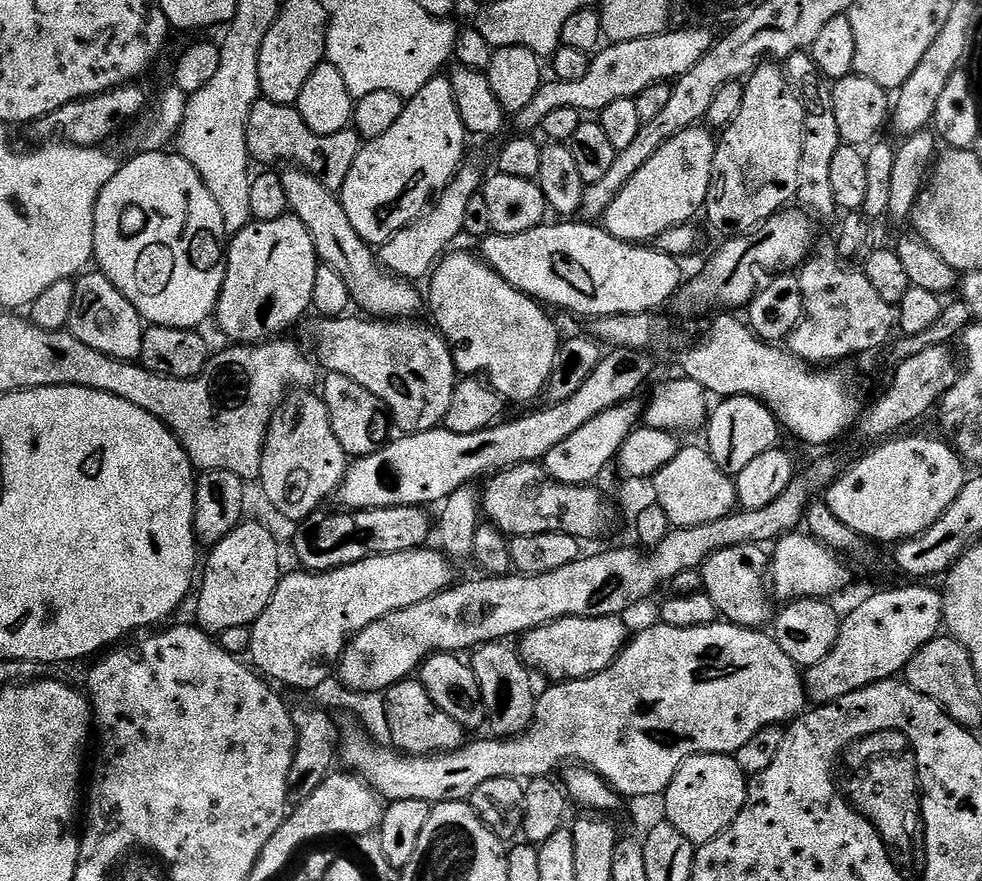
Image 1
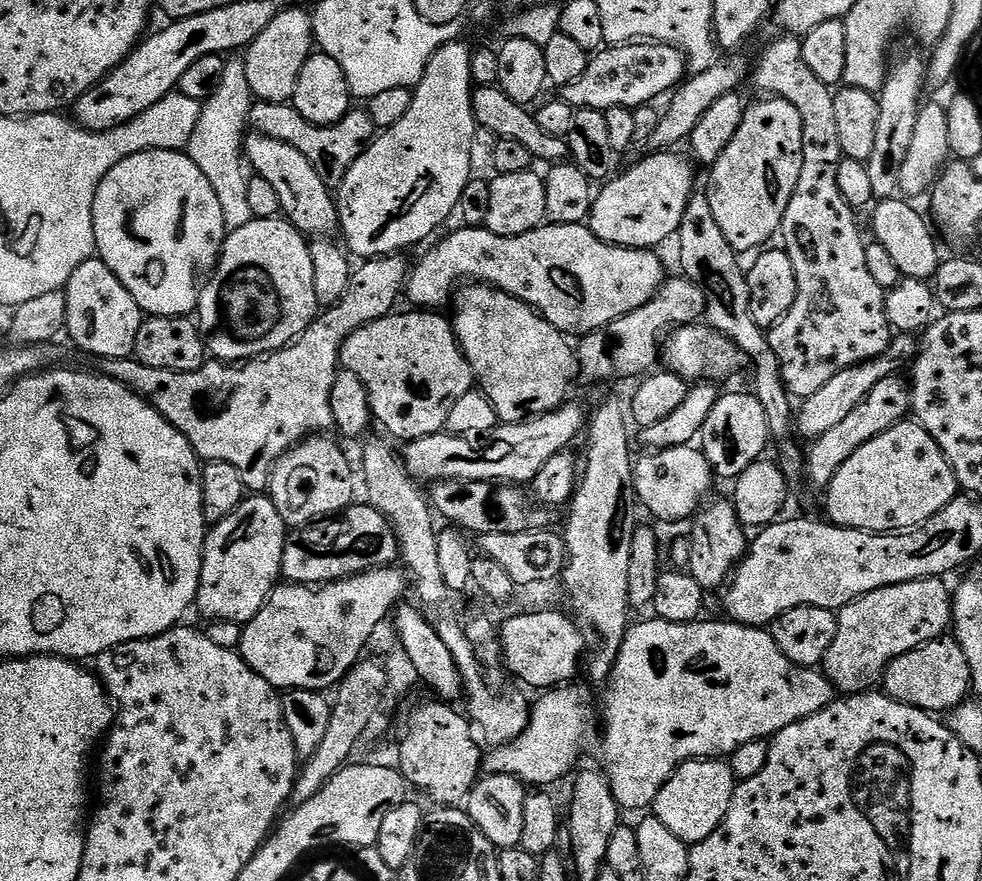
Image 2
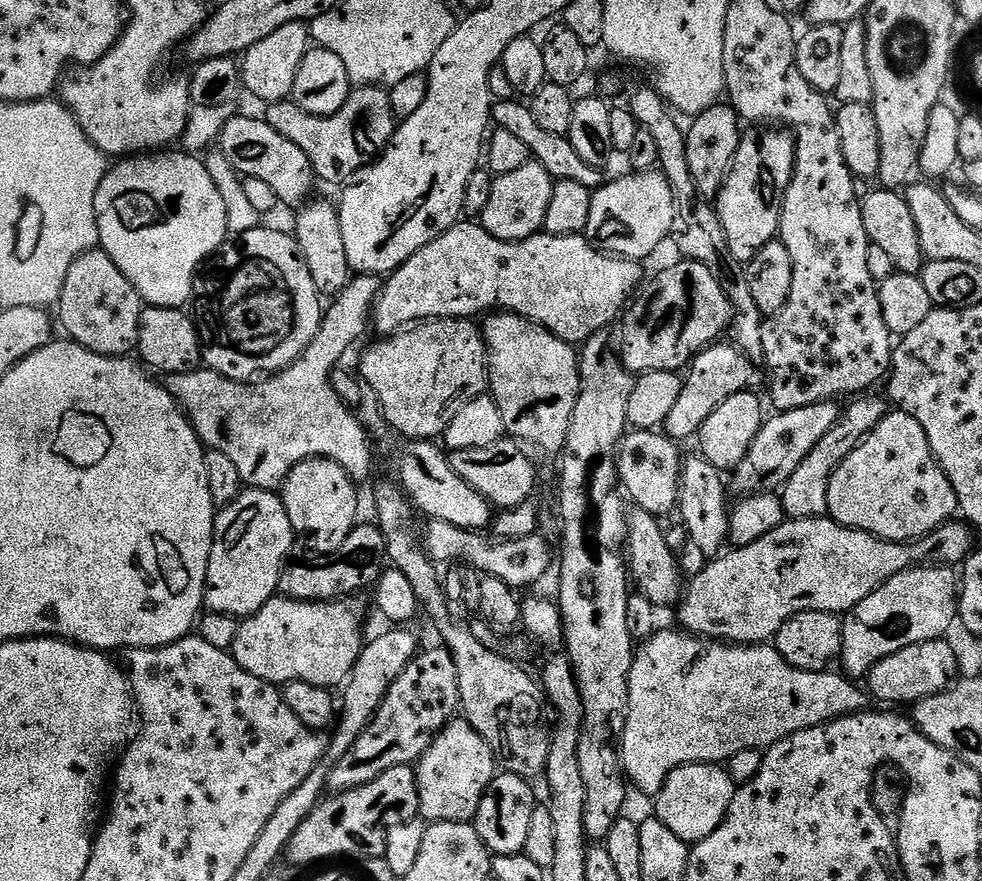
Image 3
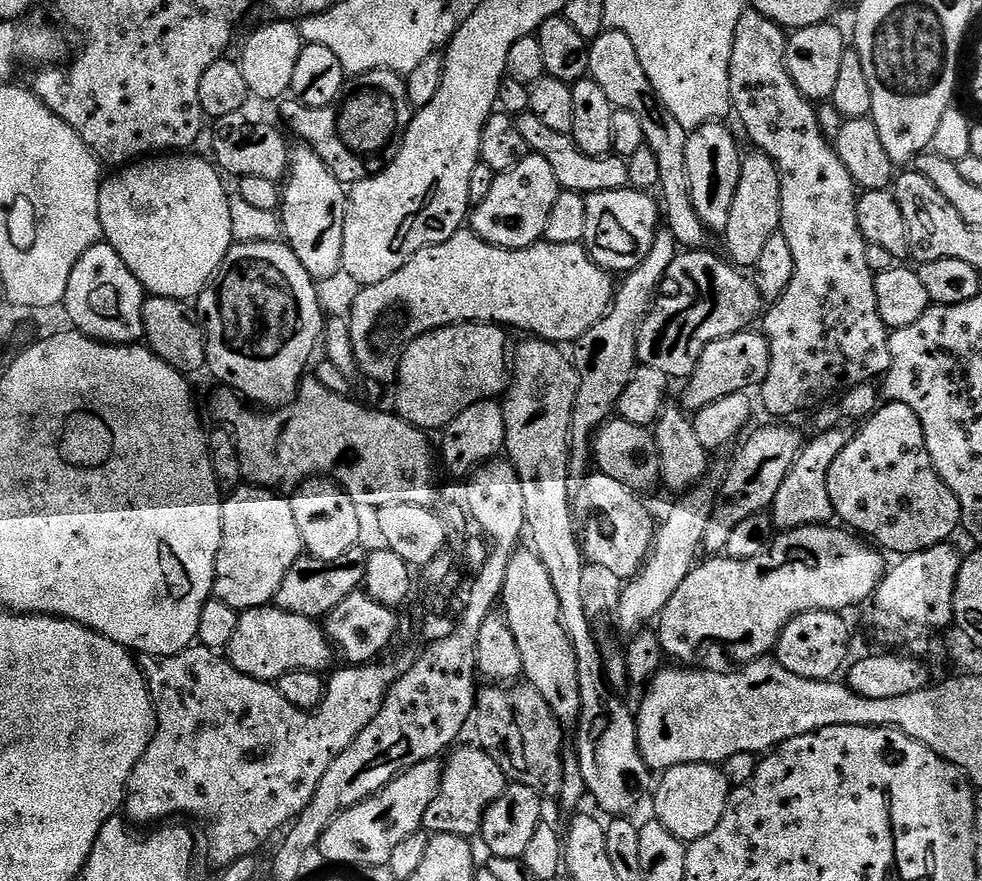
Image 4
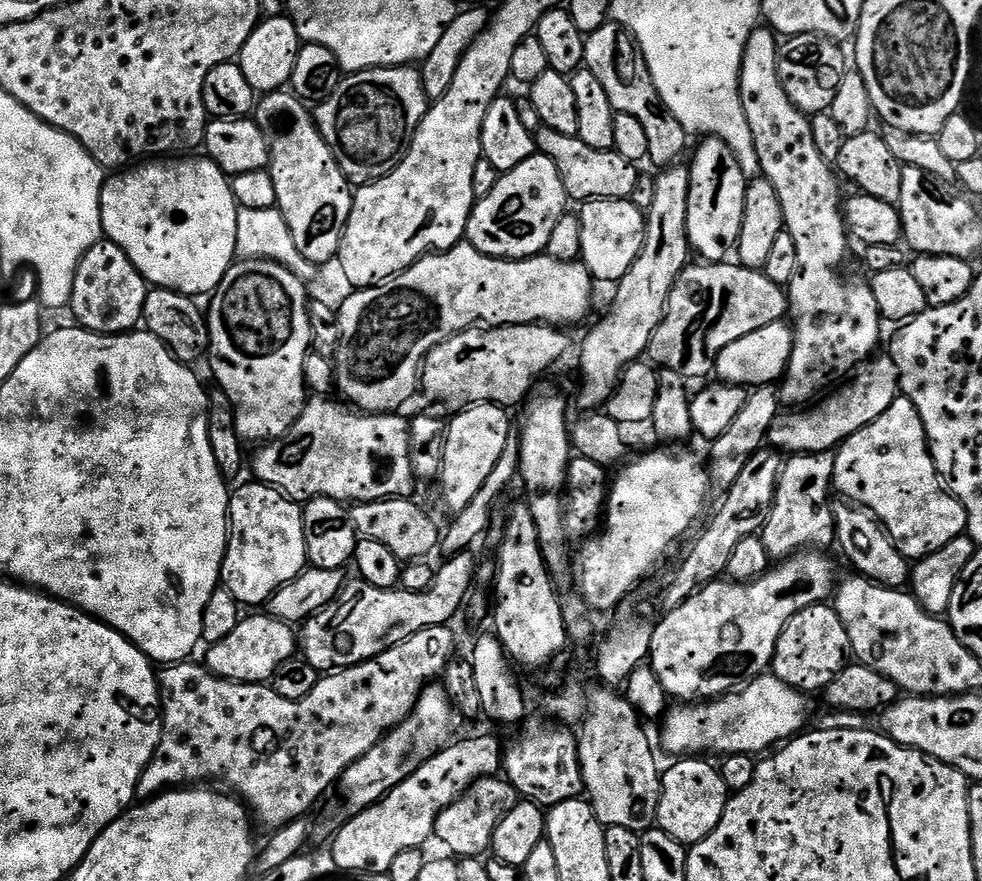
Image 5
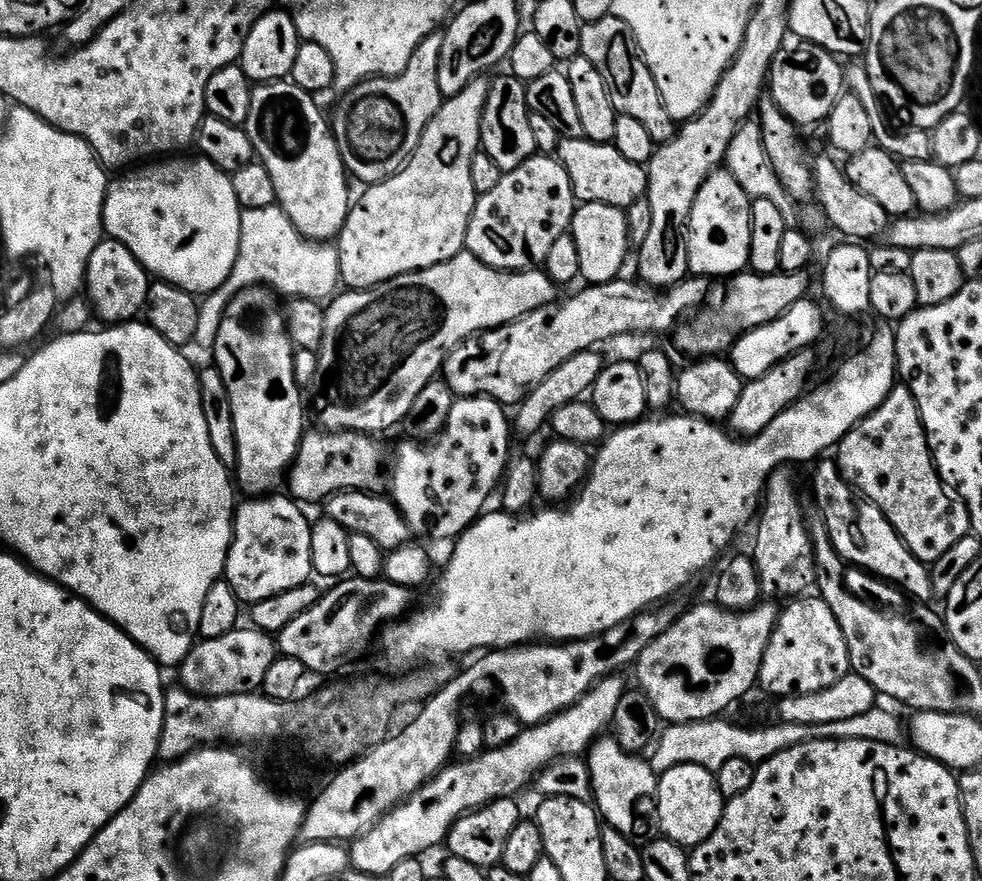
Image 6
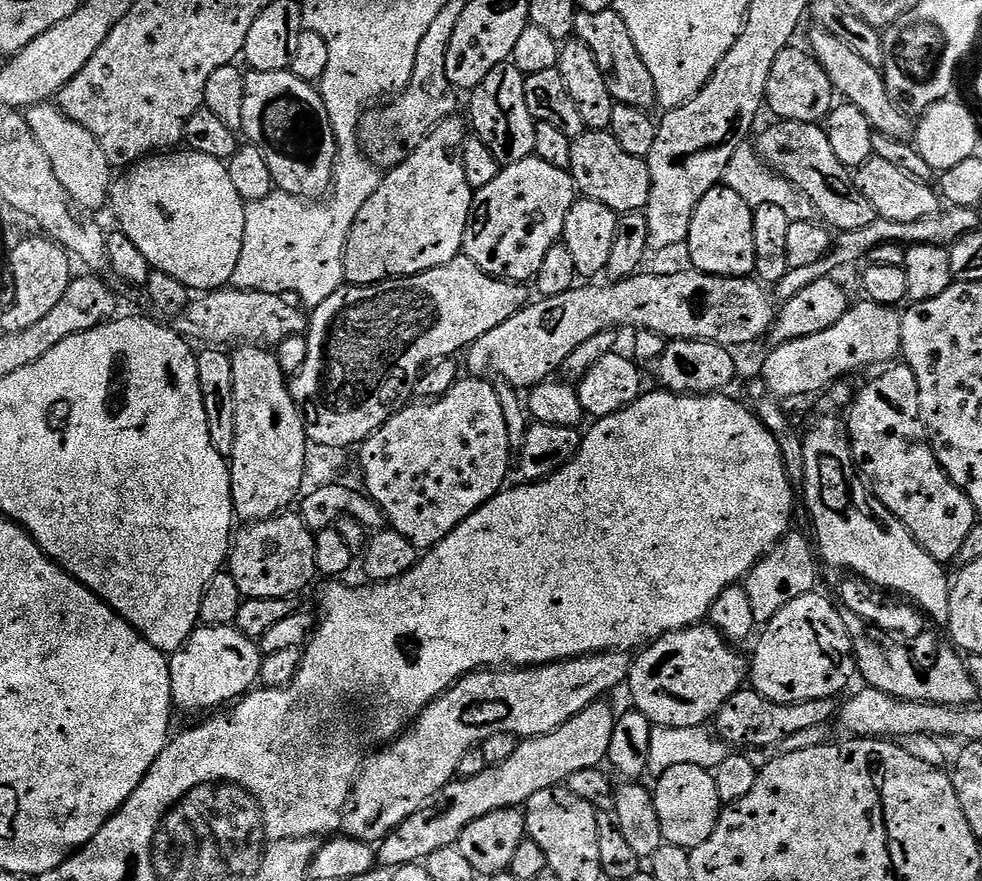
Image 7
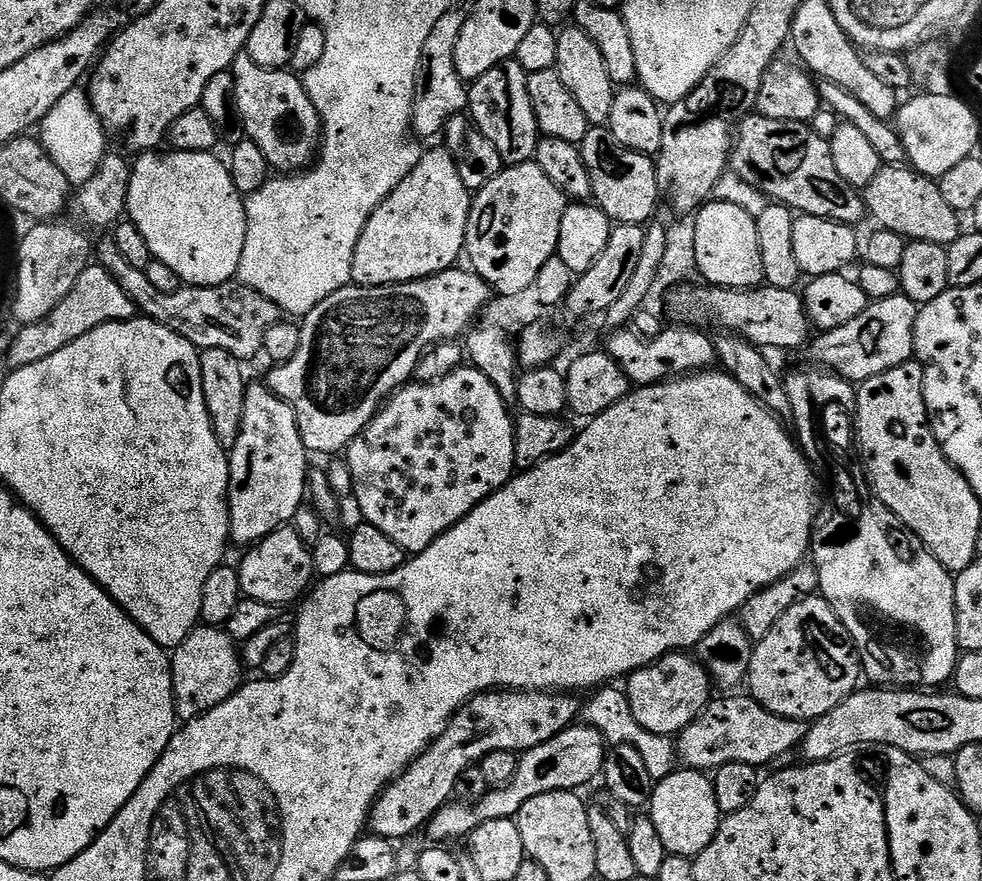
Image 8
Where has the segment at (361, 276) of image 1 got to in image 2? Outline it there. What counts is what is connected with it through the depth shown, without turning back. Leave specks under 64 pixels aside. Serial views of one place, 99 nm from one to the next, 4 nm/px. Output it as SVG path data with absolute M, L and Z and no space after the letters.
M253 131L244 141L243 155L257 176L266 178L274 190L278 190L281 213L308 238L328 238L340 226L340 215L336 209L334 192L330 185L310 166L310 161L294 146L278 142L278 138L266 138L261 132Z

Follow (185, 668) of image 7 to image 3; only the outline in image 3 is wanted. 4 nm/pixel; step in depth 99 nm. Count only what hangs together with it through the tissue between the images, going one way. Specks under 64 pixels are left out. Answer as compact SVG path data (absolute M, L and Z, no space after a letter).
M275 595L270 602L266 602L266 606L262 606L262 610L258 610L254 615L247 617L241 623L238 630L238 638L232 643L230 649L233 656L236 657L238 666L242 666L242 670L246 670L250 674L254 674L258 678L262 678L267 684L275 684L283 686L301 680L302 682L310 682L310 686L322 686L329 690L336 690L347 681L358 662L360 652L363 650L366 643L366 635L364 636L364 604L360 598L345 598L343 600L292 600L289 596Z

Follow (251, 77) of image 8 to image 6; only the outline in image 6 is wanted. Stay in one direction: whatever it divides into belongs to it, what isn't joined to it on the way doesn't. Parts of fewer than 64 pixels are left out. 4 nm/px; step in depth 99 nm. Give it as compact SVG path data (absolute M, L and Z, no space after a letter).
M288 80L257 84L253 87L250 98L250 114L242 127L250 138L259 163L264 164L266 170L270 170L270 178L274 181L276 191L276 204L284 209L294 226L307 240L332 242L339 237L348 217L350 177L344 166L336 136L332 132L329 117L316 105L316 100L317 97L313 93L302 90Z

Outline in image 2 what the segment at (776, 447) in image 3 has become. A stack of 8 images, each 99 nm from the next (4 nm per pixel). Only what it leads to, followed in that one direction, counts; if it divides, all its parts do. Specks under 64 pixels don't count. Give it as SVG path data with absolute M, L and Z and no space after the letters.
M897 333L887 350L878 358L870 359L865 363L855 364L854 367L842 370L834 378L826 382L815 395L805 397L801 410L797 411L797 431L806 440L813 440L826 434L831 427L838 426L858 406L858 402L866 398L866 394L882 382L883 378L895 376L901 373L908 365L911 365L919 352L919 341L913 333Z

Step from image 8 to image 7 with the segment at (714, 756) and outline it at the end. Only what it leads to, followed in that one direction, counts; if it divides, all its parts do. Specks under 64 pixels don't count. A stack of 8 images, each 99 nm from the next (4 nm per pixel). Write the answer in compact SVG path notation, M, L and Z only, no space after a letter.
M741 690L735 692L728 701L720 707L719 712L714 717L714 732L719 739L729 746L735 746L740 750L752 750L748 748L769 748L775 749L776 744L790 738L792 734L798 734L802 730L811 728L824 728L827 720L837 715L838 704L835 699L815 700L814 702L804 702L802 704L776 704L772 700L767 700L761 692L755 690Z

